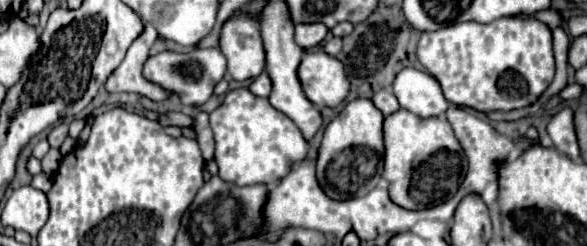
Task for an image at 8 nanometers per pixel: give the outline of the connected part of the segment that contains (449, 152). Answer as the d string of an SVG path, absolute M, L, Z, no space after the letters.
M401 108L395 114L385 116L383 141L383 178L389 182L389 196L395 204L407 210L423 210L455 196L459 188L459 176L463 172L463 148L457 142L447 118L419 118Z

